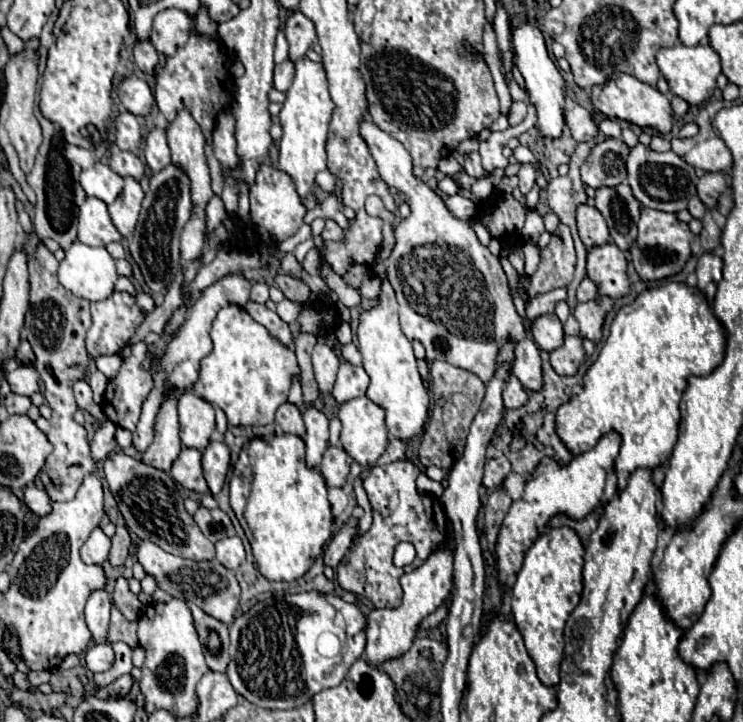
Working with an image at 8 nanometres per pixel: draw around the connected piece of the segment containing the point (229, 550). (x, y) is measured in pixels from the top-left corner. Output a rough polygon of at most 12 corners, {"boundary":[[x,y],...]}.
{"boundary":[[239,537],[215,543],[217,561],[235,571],[245,559]]}

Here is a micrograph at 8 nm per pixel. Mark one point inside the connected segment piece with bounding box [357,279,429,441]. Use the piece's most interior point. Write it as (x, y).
(396, 385)

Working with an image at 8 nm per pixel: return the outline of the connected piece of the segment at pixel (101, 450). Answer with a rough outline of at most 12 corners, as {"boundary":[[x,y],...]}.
{"boundary":[[105,421],[93,435],[91,455],[101,461],[115,449],[115,425]]}

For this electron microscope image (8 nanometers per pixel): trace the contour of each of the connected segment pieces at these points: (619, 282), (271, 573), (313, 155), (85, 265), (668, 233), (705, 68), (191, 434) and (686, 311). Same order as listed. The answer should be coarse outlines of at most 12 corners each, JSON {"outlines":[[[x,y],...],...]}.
{"outlines":[[[613,243],[589,249],[599,295],[631,291],[625,255]],[[297,435],[249,441],[231,509],[269,581],[303,577],[333,535]],[[297,59],[277,169],[307,209],[333,107],[323,65]],[[75,241],[59,283],[87,301],[113,293],[115,259]],[[641,209],[629,249],[643,281],[677,275],[691,257],[687,223]],[[709,43],[657,53],[671,93],[699,107],[721,73]],[[193,391],[177,403],[183,447],[205,449],[215,409]],[[667,281],[617,311],[583,391],[559,407],[575,453],[623,437],[617,487],[667,463],[687,377],[727,331]]]}

